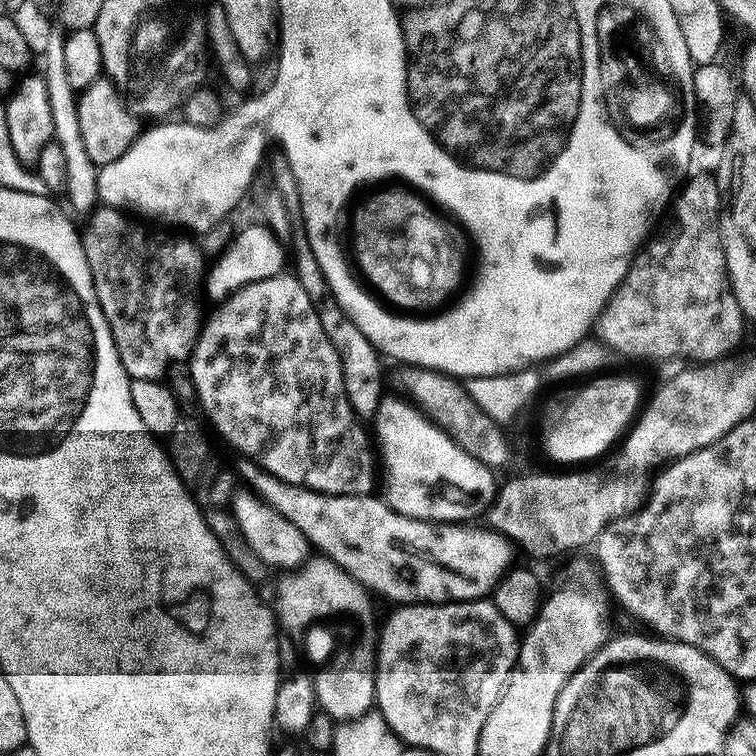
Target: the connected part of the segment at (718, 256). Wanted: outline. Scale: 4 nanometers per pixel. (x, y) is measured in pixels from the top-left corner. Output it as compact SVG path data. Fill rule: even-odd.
M715 175L694 176L671 201L672 221L668 229L657 240L649 239L636 253L622 282L596 318L594 328L597 333L600 331L604 339L603 347L608 350L613 348L620 356L637 356L640 360L668 360L671 356L677 356L680 360L720 362L727 352L739 346L744 336L746 317L738 306L738 298L734 298L724 247L720 241L720 186L716 183Z

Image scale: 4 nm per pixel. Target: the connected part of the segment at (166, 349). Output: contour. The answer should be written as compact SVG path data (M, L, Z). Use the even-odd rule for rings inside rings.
M97 207L86 220L88 221L88 233L85 231L82 236L85 243L84 252L88 255L88 265L92 271L92 285L96 291L98 306L102 306L102 314L110 326L110 334L114 338L114 346L118 350L118 358L122 362L126 374L132 380L158 380L167 364L174 360L187 361L191 357L192 350L196 346L196 339L200 336L202 315L200 316L200 310L196 306L196 286L201 285L202 275L206 268L206 257L193 241L191 244L190 241L183 240L180 236L164 236L161 240L155 240L154 237L147 236L134 221L127 220L123 214L124 212L119 207Z

